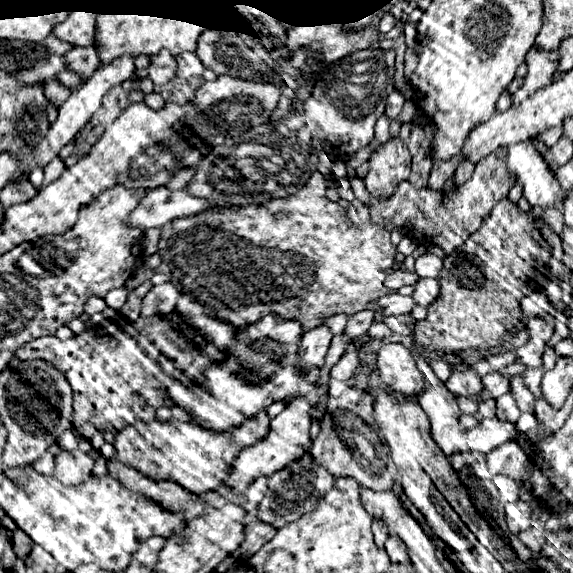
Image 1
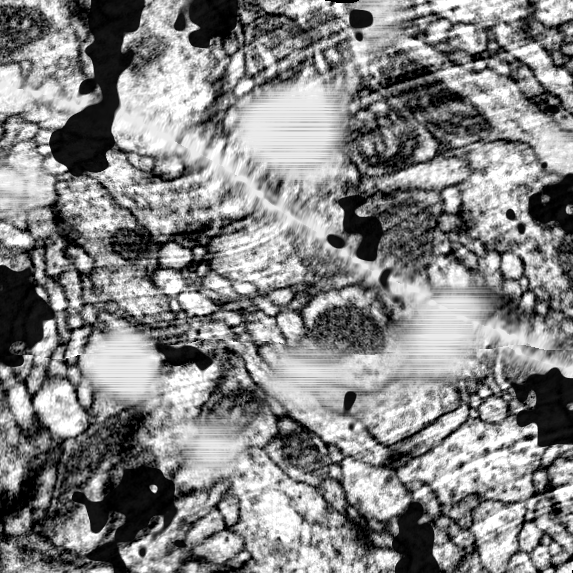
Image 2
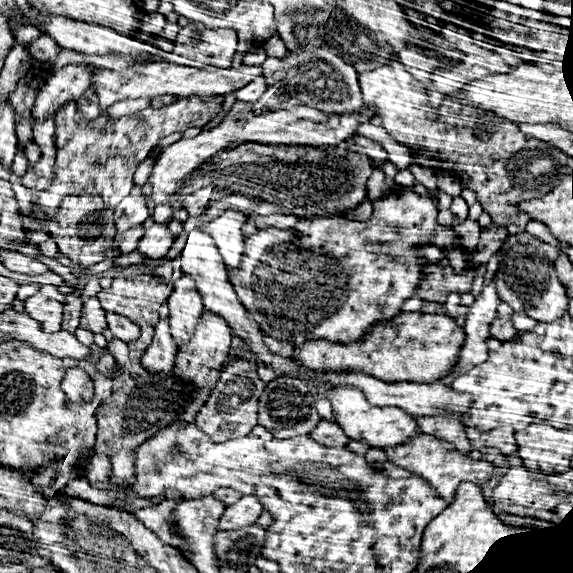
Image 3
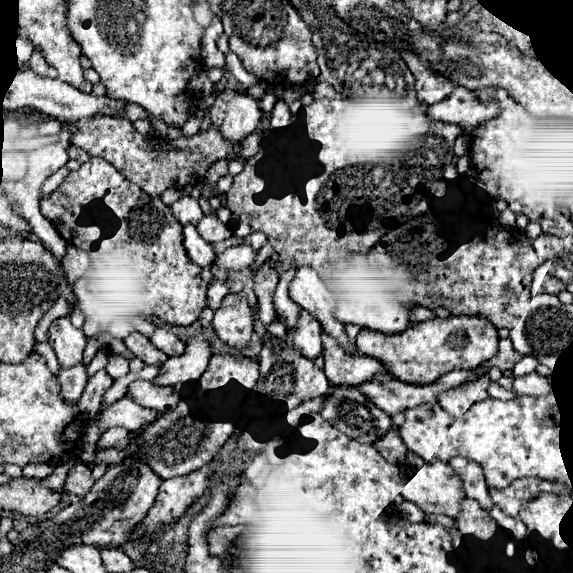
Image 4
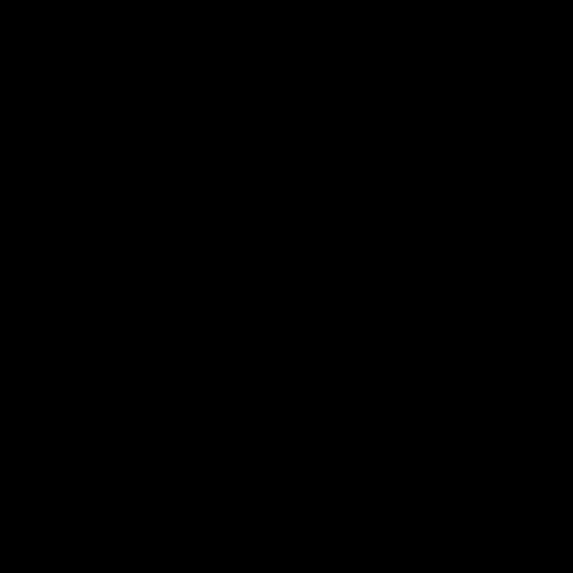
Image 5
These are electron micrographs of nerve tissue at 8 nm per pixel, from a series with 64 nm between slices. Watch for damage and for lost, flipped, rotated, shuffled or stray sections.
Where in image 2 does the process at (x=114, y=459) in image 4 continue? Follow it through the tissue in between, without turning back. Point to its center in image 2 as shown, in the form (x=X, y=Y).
(x=169, y=416)

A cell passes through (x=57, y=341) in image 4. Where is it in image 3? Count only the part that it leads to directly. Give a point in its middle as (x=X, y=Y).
(x=45, y=309)

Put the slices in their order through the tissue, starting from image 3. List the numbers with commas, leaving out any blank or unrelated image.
3, 2, 1, 4

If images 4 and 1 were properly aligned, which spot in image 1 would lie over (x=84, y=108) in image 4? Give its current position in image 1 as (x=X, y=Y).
(x=517, y=131)

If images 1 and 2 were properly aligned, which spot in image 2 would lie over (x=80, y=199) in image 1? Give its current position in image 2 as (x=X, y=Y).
(x=534, y=146)

